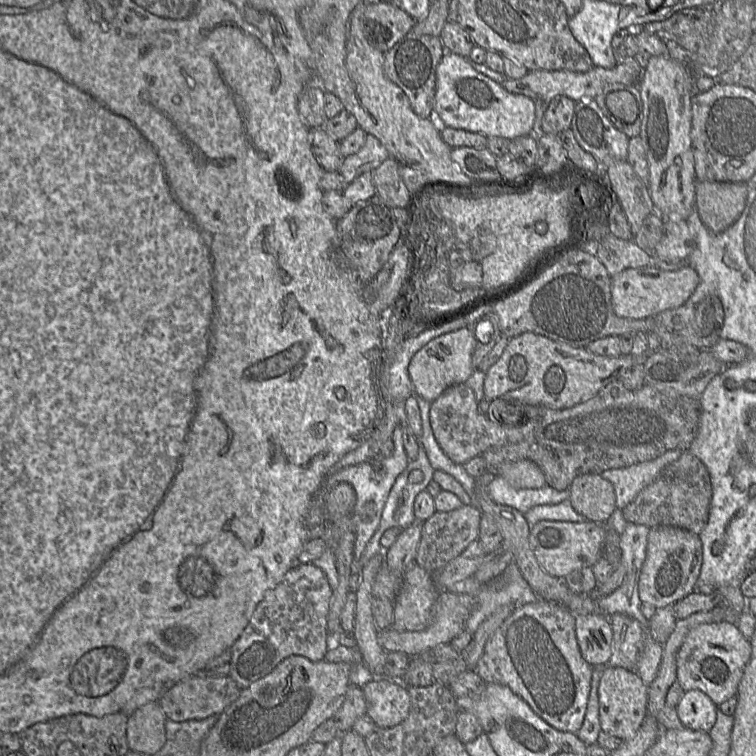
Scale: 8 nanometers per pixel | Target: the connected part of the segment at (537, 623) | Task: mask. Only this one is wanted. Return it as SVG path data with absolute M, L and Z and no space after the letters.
M543 599L517 606L487 640L475 668L485 683L507 686L547 724L571 733L576 733L584 721L592 677L592 666L582 657L577 643L575 618L565 606Z

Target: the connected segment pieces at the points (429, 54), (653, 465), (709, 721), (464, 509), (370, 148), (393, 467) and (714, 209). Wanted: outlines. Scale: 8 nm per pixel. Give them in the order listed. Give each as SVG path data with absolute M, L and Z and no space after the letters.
M409 32L385 53L383 70L386 76L407 95L413 111L422 118L444 125L435 110L436 68L445 54L441 39Z
M681 449L668 450L653 460L600 473L601 477L611 482L614 487L616 508L626 507L667 465L678 460L682 452Z
M695 689L685 691L675 708L685 728L709 733L716 722L719 707L708 695Z
M463 505L449 512L436 511L429 519L422 522L416 563L428 572L433 572L459 556L471 542L478 539L482 515L482 511L473 505Z
M367 134L363 147L355 154L345 157L339 172L347 184L352 183L365 172L377 169L390 153L382 142L372 134Z
M397 426L392 434L394 451L390 457L380 455L371 461L362 462L339 470L333 470L321 485L321 489L325 486L327 486L326 489L328 489L339 482L347 482L352 485L356 492L356 504L353 517L356 539L354 546L354 559L351 564L351 574L361 573L359 560L361 559L367 543L380 525L383 509L397 477L408 465L409 459L405 452L402 435L401 427Z
M696 181L695 208L704 226L721 233L742 214L747 199L746 183Z

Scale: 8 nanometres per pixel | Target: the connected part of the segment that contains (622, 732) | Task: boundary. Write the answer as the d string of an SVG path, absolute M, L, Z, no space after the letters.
M608 666L599 681L598 705L601 730L620 738L623 742L632 739L645 720L648 703L648 687L636 671Z

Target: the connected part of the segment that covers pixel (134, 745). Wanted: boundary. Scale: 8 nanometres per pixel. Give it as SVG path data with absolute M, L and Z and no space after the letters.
M158 701L144 704L128 716L129 750L154 755L166 742L167 717Z

